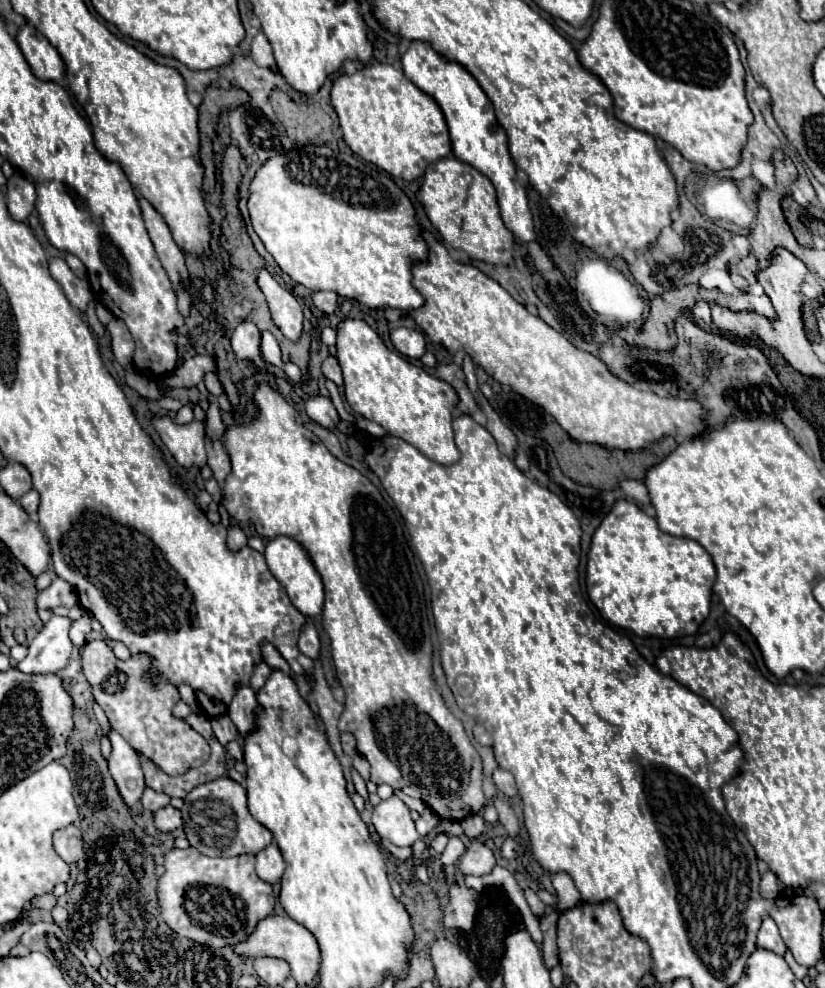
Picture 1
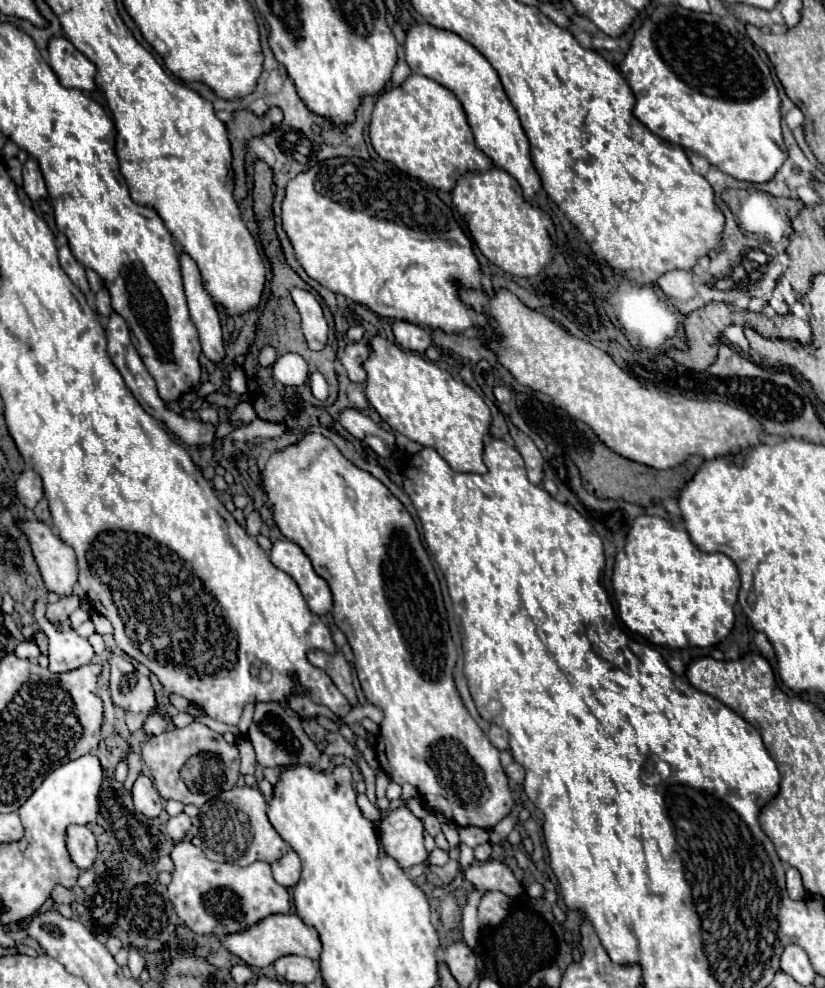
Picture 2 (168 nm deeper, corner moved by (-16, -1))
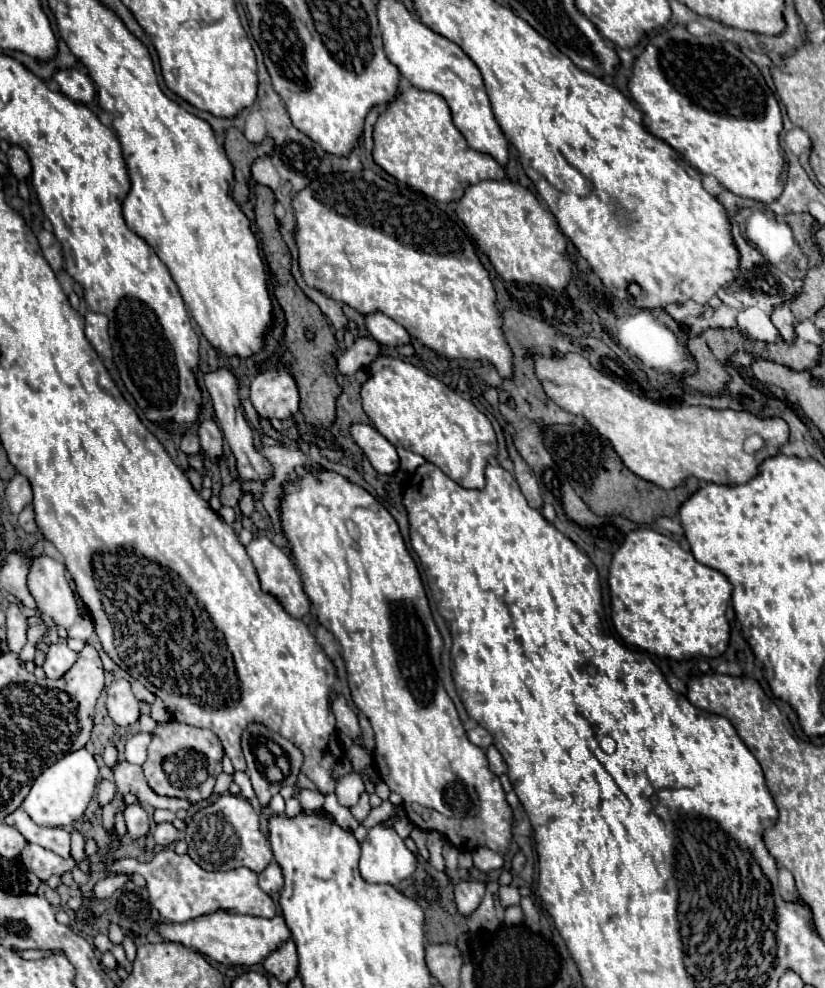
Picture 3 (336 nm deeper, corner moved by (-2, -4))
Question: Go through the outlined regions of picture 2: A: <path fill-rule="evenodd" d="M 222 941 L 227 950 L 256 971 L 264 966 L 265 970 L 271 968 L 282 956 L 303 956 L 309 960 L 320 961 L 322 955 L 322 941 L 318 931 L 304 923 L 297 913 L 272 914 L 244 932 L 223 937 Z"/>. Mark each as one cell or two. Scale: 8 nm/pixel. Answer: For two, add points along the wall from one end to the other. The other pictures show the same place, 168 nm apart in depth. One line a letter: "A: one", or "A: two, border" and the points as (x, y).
A: one

